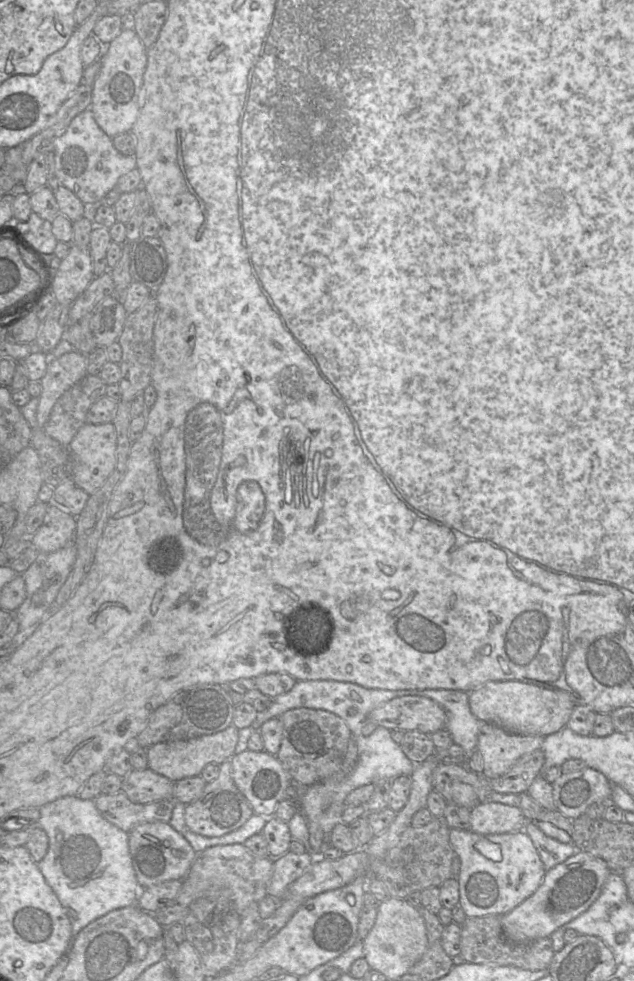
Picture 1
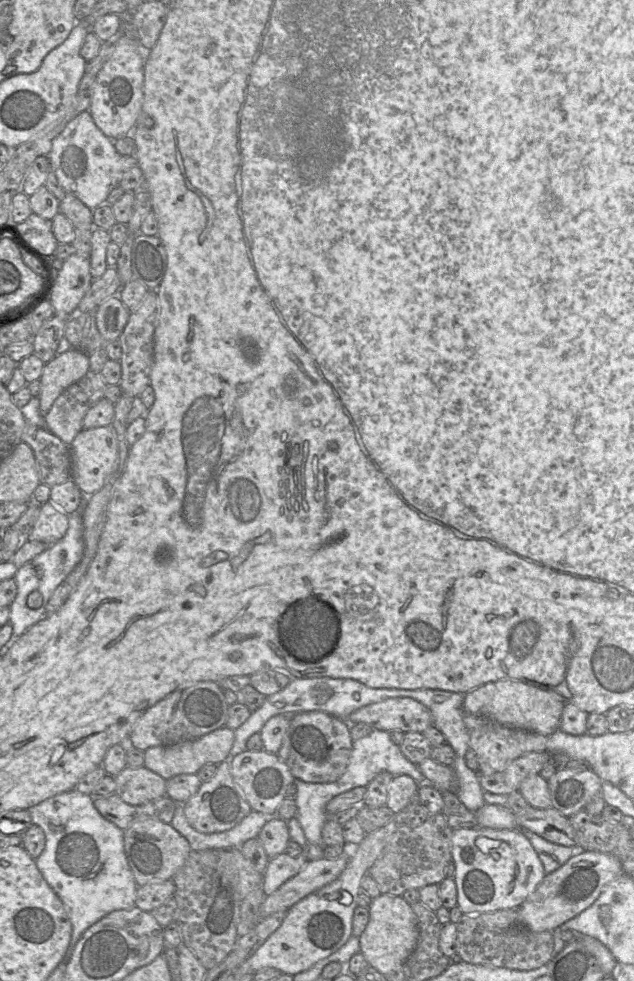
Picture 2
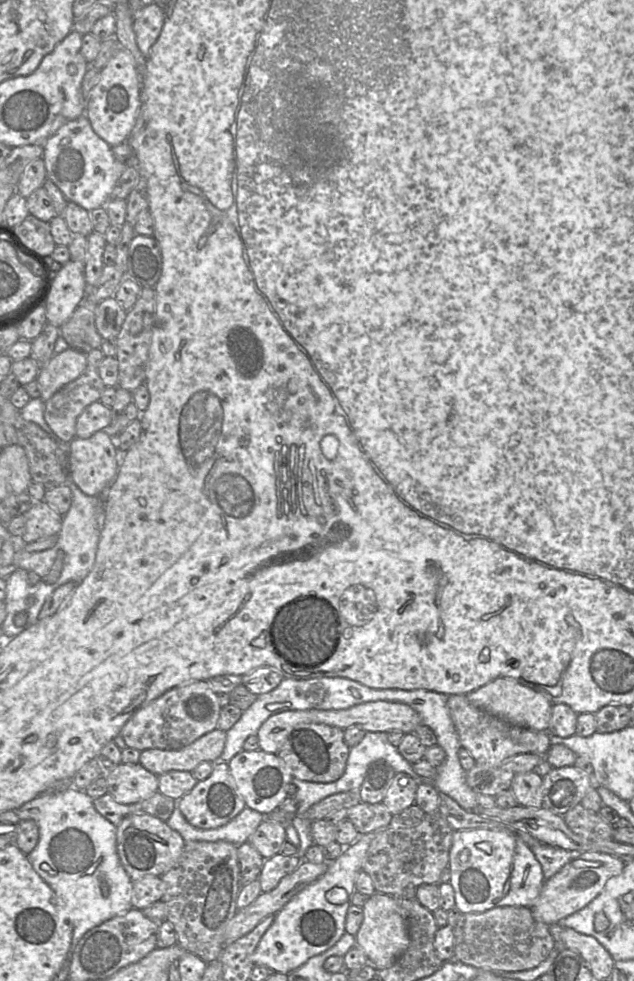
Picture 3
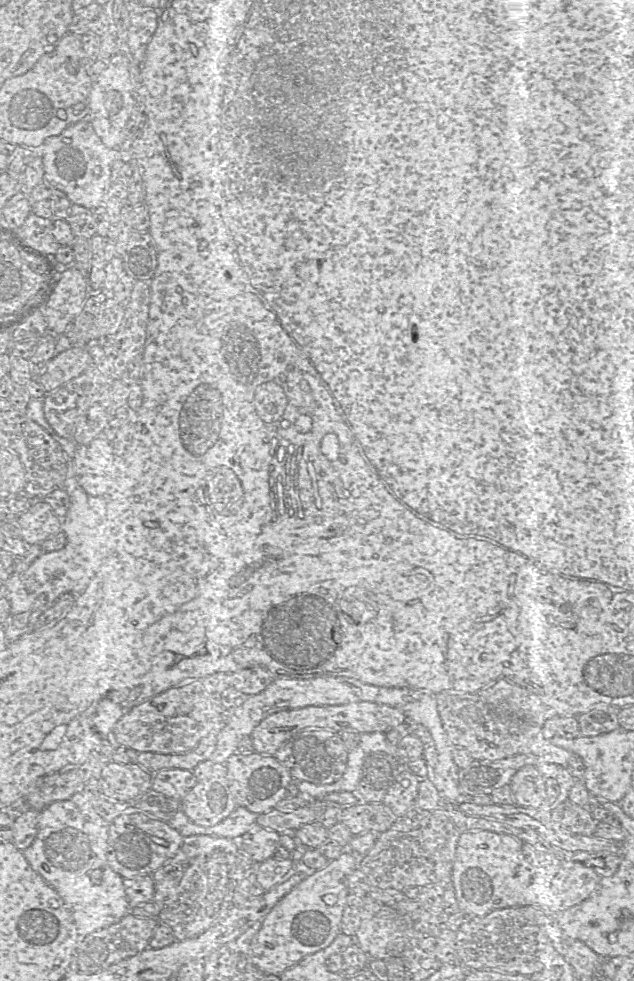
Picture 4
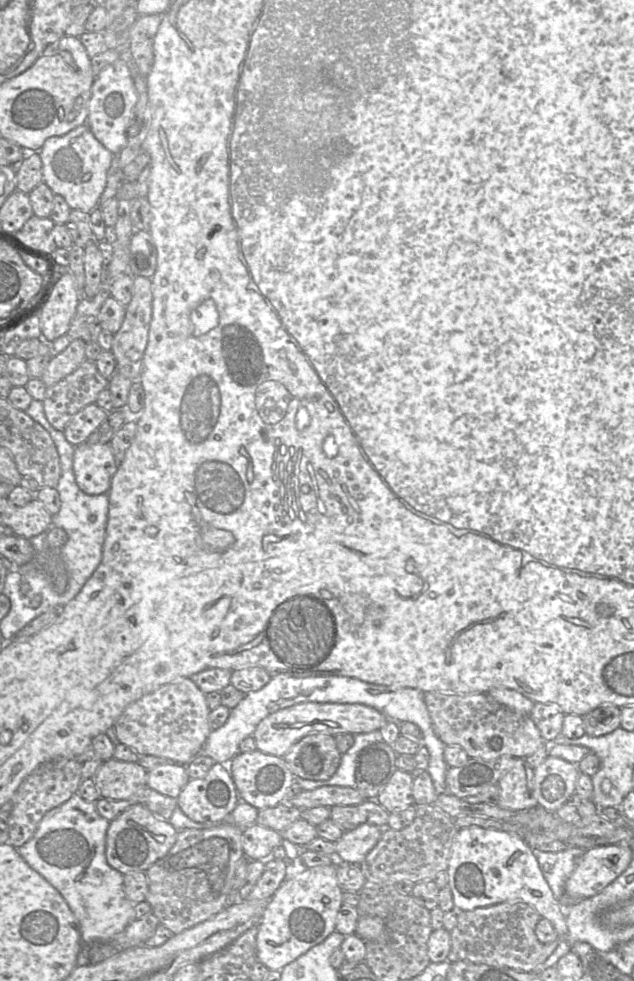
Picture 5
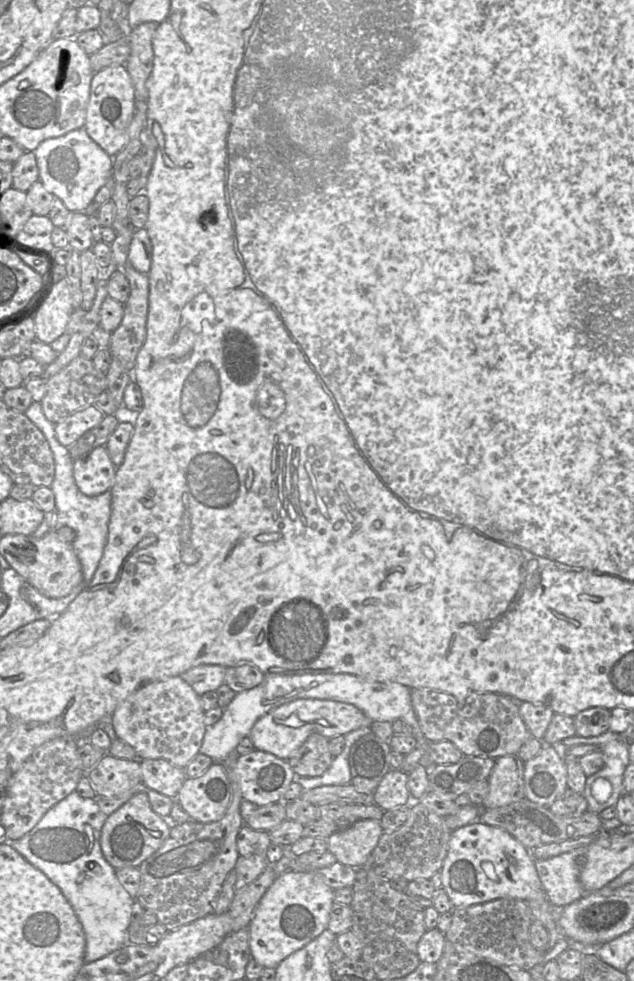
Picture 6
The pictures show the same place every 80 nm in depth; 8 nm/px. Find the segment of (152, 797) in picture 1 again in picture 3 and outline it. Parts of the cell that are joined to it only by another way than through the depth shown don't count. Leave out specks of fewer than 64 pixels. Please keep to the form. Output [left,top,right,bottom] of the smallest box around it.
[106,763,158,804]

